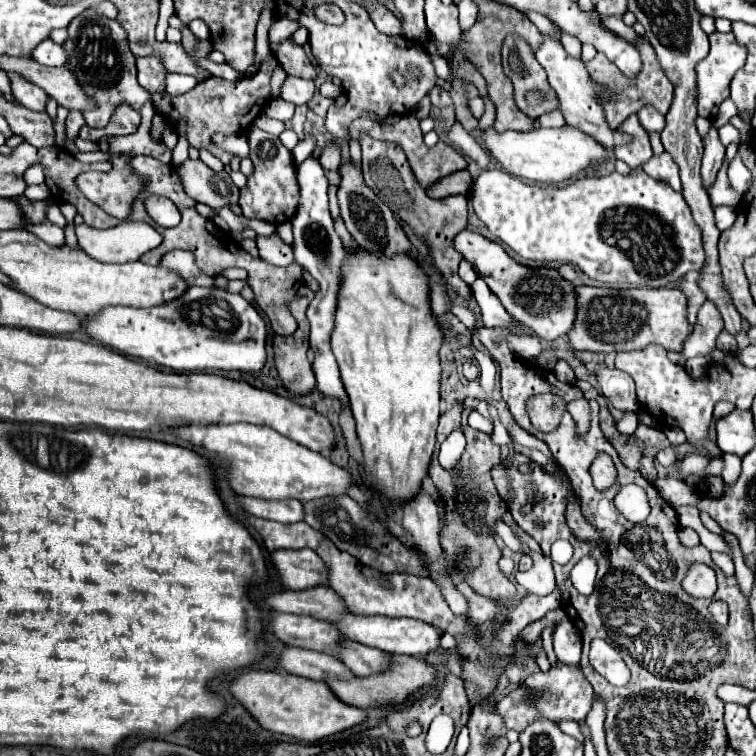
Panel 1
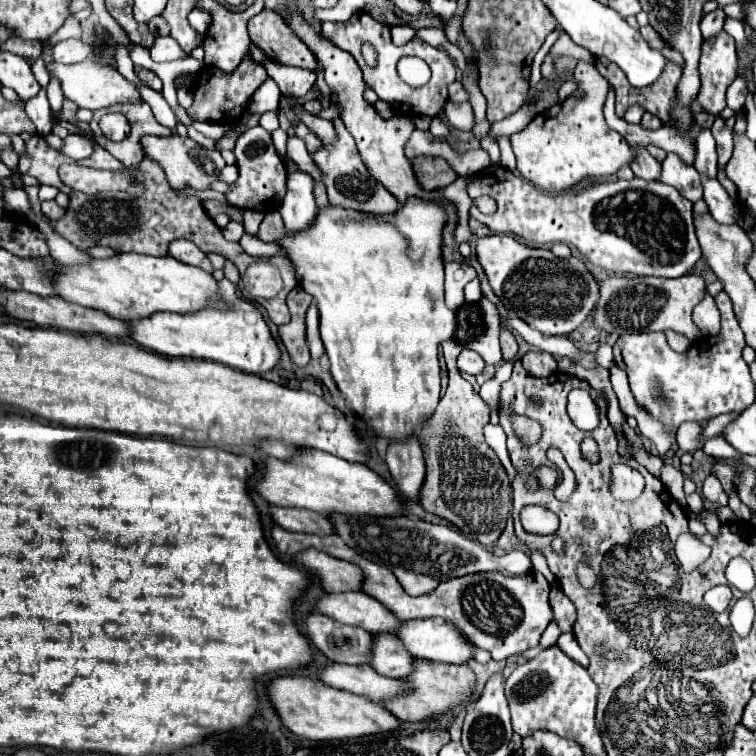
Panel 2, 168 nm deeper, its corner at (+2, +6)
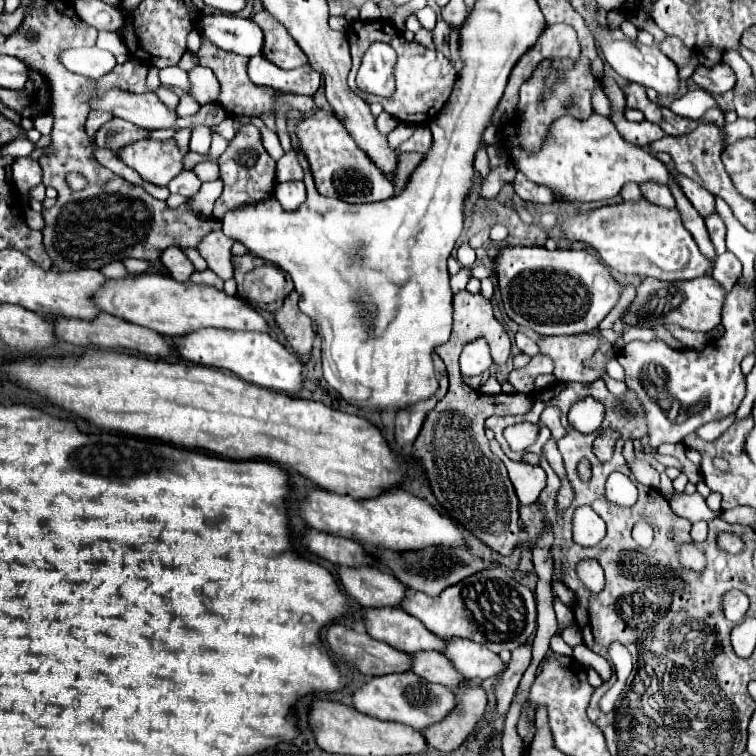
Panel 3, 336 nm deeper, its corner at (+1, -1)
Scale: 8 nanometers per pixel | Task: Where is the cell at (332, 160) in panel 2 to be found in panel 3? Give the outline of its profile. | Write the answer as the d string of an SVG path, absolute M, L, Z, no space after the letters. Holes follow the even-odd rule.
M317 110L313 116L301 120L297 138L311 164L319 194L339 198L349 204L383 202L395 196L393 182L387 180L381 170L377 170L377 166L359 150L359 146L355 146L353 138L347 134L347 130L343 130L343 124L331 112Z

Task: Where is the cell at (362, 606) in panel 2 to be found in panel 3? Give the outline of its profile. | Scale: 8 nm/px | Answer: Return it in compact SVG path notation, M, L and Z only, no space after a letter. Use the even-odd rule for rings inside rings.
M365 608L363 624L371 638L387 642L401 652L443 650L443 640L401 608Z

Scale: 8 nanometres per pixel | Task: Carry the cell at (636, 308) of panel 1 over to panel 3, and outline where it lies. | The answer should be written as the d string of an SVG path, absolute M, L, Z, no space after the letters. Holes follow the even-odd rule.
M699 276L695 280L685 282L661 282L655 278L645 278L637 286L637 296L631 302L629 310L623 314L621 322L625 326L679 326L691 332L711 332L721 322L721 306L725 298L725 290L711 278Z

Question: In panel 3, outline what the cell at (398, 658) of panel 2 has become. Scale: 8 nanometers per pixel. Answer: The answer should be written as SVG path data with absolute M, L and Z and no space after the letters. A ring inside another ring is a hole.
M413 652L409 656L411 656L409 670L427 682L455 688L465 680L453 666L447 664L447 658L443 658L443 654L439 652Z

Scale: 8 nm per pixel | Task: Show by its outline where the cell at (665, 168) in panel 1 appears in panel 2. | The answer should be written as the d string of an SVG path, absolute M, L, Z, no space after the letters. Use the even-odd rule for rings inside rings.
M668 153L662 161L662 183L676 187L680 195L692 203L702 199L702 183L698 171L692 165L686 165L674 153Z

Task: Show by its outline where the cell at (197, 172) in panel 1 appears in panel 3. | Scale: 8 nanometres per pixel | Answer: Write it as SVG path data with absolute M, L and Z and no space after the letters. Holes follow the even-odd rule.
M153 138L139 140L139 142L133 142L133 144L125 146L119 152L119 158L121 158L121 162L125 162L133 170L137 170L143 180L147 180L147 182L151 182L155 186L167 186L175 176L179 176L185 170L183 168L185 152L179 150L175 140L153 140Z

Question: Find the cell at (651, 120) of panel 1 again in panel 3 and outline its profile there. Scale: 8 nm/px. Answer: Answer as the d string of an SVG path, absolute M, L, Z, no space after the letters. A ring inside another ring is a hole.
M619 108L613 110L611 122L619 130L619 134L623 138L627 138L627 142L631 142L635 146L641 146L641 148L647 148L651 142L655 142L655 140L665 136L663 130L659 130L659 126L655 126L655 124L643 124L643 122L625 120L623 110L619 110Z

